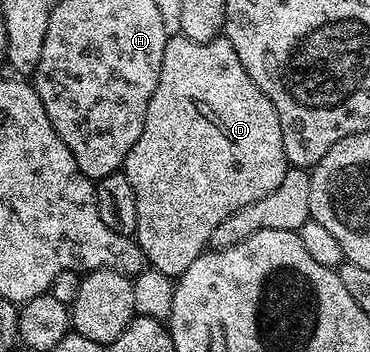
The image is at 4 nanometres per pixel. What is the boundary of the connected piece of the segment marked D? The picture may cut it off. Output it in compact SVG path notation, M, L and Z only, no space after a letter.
M172 35L165 45L165 57L161 57L161 77L157 81L157 89L153 89L153 97L149 97L149 109L145 113L145 125L141 129L141 137L129 149L127 160L123 162L121 168L124 175L129 177L129 185L133 185L133 197L137 197L137 225L133 236L141 250L143 250L144 260L154 270L165 273L172 277L178 277L197 261L197 257L208 250L213 229L229 217L229 213L237 213L244 205L249 205L252 201L258 201L260 197L266 197L273 193L277 185L281 185L281 177L285 177L289 164L285 157L285 145L281 137L281 121L277 117L277 109L273 109L273 101L261 93L261 89L245 73L245 65L241 65L241 57L237 57L237 49L226 37L210 39L207 43L201 41L189 41L189 37L184 35Z

